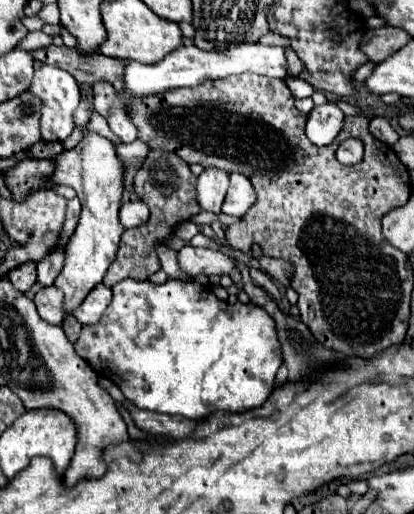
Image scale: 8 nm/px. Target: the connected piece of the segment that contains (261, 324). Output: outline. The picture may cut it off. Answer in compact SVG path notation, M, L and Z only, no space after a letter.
M121 280L113 286L113 302L103 318L93 326L83 326L75 350L95 370L105 370L137 408L179 414L189 420L205 420L219 410L239 413L259 408L271 396L275 374L283 362L275 322L263 308L241 302L225 304L209 288L183 280L167 280L161 286L147 280Z

